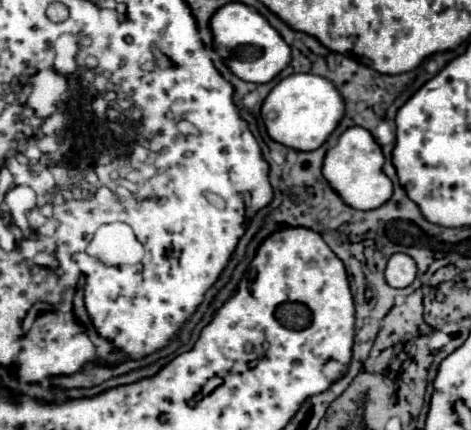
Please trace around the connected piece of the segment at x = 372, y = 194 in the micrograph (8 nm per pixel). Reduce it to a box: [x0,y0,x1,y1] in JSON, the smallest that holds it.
[322,126,392,210]

